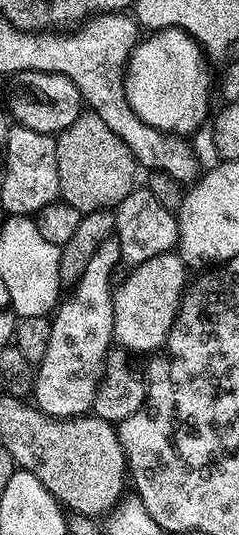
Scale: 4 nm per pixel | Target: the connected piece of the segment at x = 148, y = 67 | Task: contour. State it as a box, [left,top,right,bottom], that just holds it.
[123,29,210,135]

